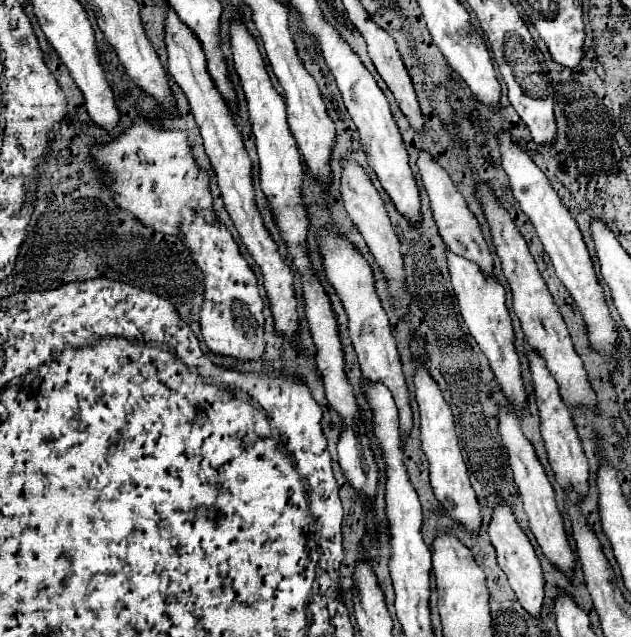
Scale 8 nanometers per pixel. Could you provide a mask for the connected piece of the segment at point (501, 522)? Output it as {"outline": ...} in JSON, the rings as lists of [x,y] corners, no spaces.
{"outline":[[[506,499],[496,501],[494,511],[492,511],[492,519],[490,519],[490,525],[488,525],[488,535],[490,535],[490,541],[496,549],[498,565],[506,573],[506,577],[510,581],[510,587],[514,589],[518,601],[522,603],[522,607],[526,607],[526,611],[530,615],[540,619],[540,607],[542,607],[542,599],[544,599],[544,575],[542,575],[540,561],[534,553],[534,547],[532,547],[530,539],[520,529],[520,525],[516,521],[516,515],[514,515],[514,511],[508,505]]]}

